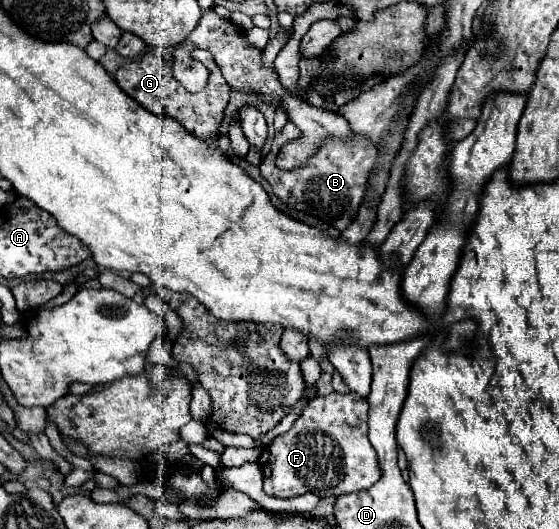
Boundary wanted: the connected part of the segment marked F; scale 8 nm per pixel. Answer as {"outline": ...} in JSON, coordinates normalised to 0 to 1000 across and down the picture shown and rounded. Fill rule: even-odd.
{"outline":[[[633,741],[558,752],[526,805],[469,851],[462,881],[472,896],[472,930],[494,941],[526,941],[547,930],[605,941],[662,922],[680,904],[680,888],[673,851],[658,832],[655,786],[658,760]]]}

